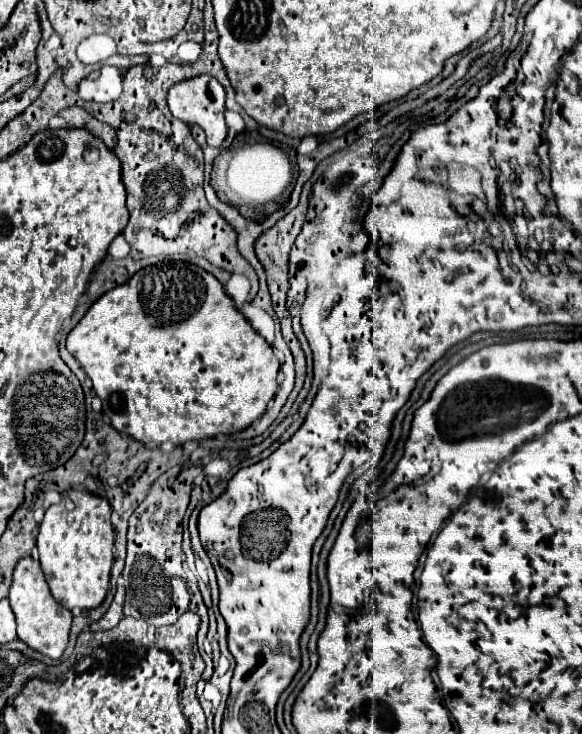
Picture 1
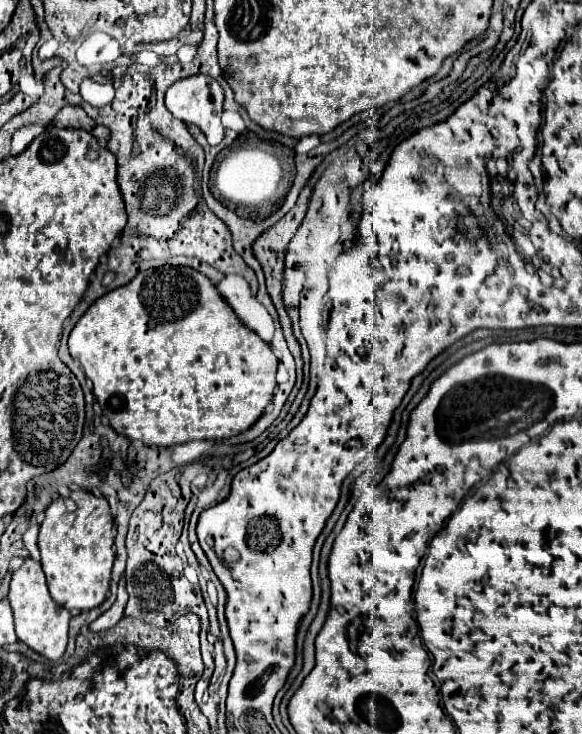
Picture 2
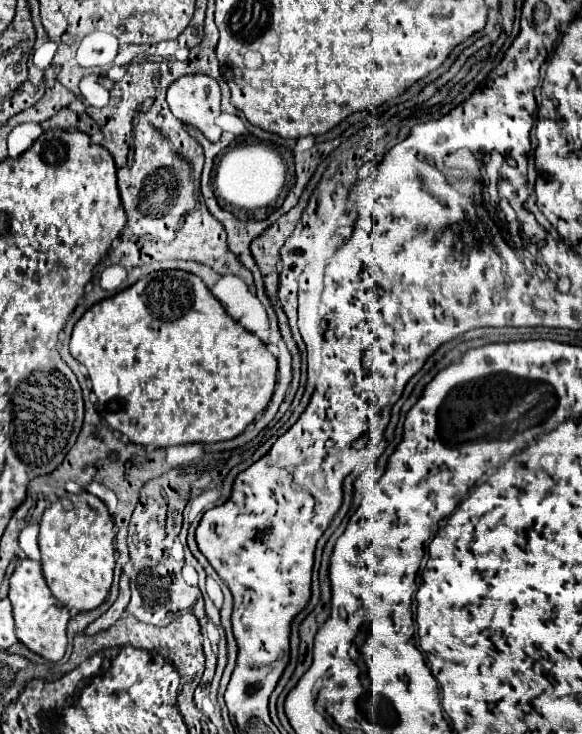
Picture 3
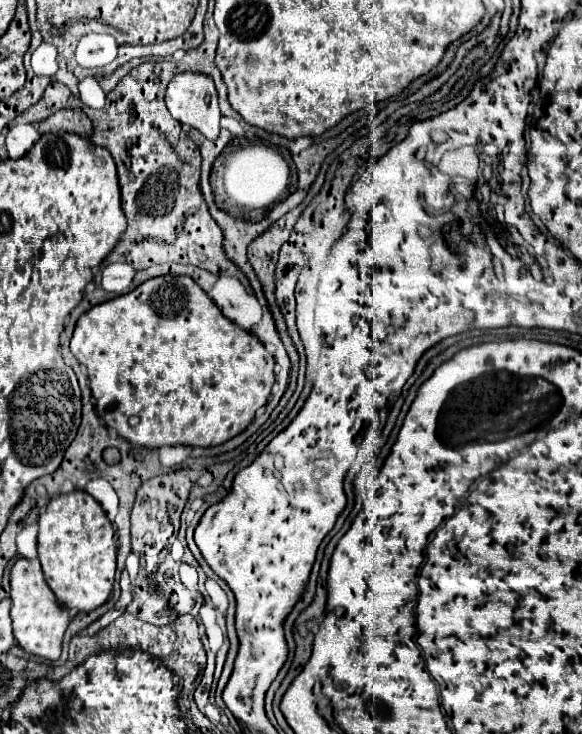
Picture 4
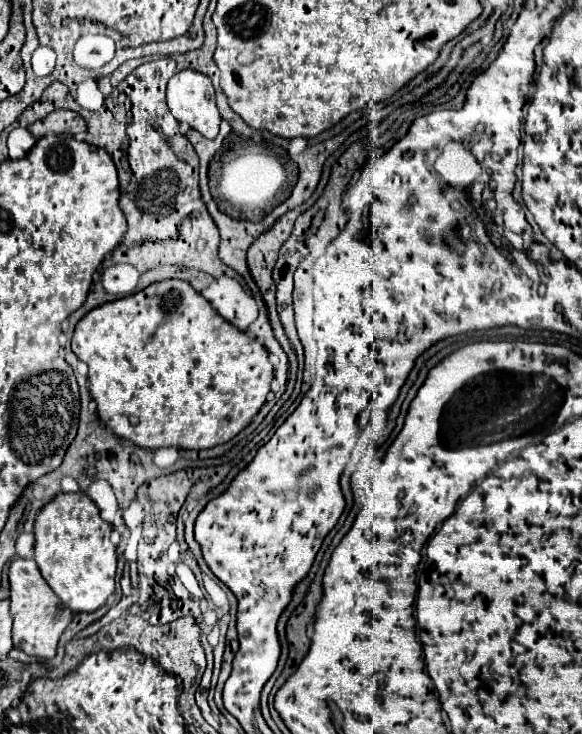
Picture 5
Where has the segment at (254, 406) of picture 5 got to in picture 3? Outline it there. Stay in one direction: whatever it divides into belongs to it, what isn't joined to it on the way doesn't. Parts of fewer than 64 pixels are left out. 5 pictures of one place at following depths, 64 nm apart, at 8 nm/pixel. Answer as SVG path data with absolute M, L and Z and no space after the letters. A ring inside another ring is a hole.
M162 270L154 274L142 276L136 284L124 288L122 292L104 298L96 302L74 326L72 338L70 338L70 354L88 368L88 376L92 380L92 390L96 394L96 406L100 416L108 422L108 426L120 434L124 434L130 442L142 444L142 446L154 446L154 448L168 448L176 444L190 444L190 442L222 442L236 438L238 434L244 432L244 428L256 418L258 412L262 412L272 394L274 394L274 384L276 384L276 358L268 352L266 344L252 332L248 332L244 326L240 326L226 310L224 306L218 304L218 300L212 296L208 286L202 282L192 272L184 270Z

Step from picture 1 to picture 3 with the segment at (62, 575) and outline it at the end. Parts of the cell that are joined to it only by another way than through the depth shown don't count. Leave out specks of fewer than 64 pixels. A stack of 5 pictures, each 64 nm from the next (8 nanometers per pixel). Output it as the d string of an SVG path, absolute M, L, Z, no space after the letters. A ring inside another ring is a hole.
M82 490L56 500L42 516L38 544L46 584L62 606L68 610L94 610L104 602L112 584L116 550L114 522L100 498Z

